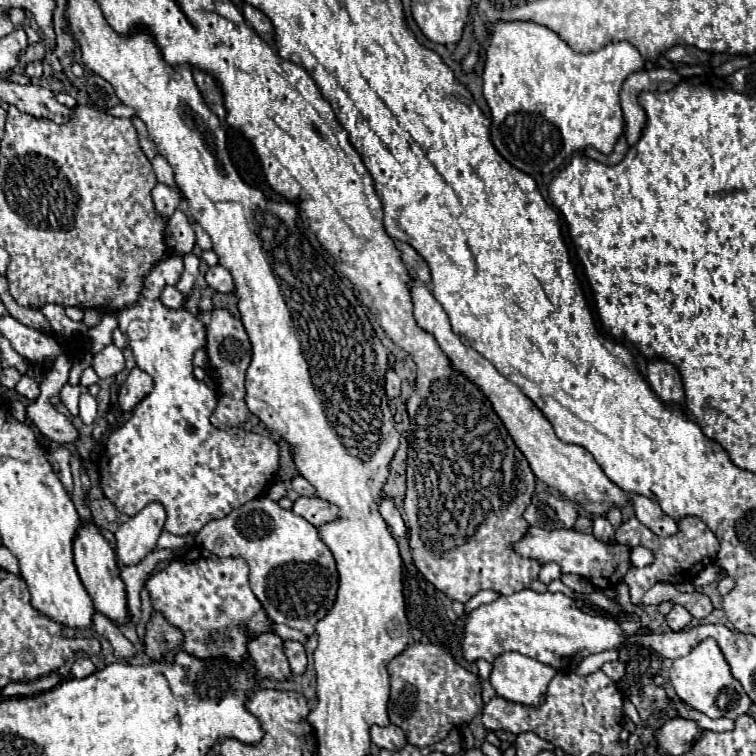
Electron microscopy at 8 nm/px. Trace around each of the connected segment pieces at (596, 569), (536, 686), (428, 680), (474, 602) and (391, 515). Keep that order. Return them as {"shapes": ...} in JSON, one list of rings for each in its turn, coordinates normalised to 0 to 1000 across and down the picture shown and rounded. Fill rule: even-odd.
{"shapes":[[[[700,696],[697,706],[689,714],[684,714],[681,720],[676,720],[676,728],[689,733],[692,738],[702,738],[702,741],[710,741],[716,746],[737,743],[742,749],[742,757],[766,759],[766,762],[782,767],[784,775],[790,775],[795,780],[813,778],[819,770],[819,763],[824,767],[827,757],[835,751],[835,738],[829,738],[829,730],[835,735],[835,725],[829,728],[829,722],[819,722],[819,720],[806,722],[806,720],[787,714],[782,706],[769,706],[761,701],[729,701],[729,704],[724,704],[718,698]]],[[[665,862],[652,873],[647,902],[655,915],[673,929],[713,934],[734,892],[737,884],[708,870],[697,870],[687,862]]],[[[544,852],[512,881],[517,897],[515,952],[528,960],[538,981],[562,989],[583,981],[597,963],[620,958],[639,937],[636,899],[607,881],[594,862],[578,852]]],[[[636,780],[634,786],[628,786],[628,788],[615,799],[615,810],[623,810],[623,807],[628,807],[628,804],[636,802],[636,799],[649,799],[649,796],[655,796],[657,791],[660,791],[657,783],[652,783],[652,780]]],[[[507,661],[501,675],[504,675],[504,683],[509,685],[509,690],[515,693],[520,709],[522,709],[525,714],[528,714],[528,712],[536,712],[536,709],[538,709],[538,698],[536,698],[536,693],[533,693],[533,685],[530,685],[528,675],[520,669],[520,664],[517,664],[517,661]]]]}

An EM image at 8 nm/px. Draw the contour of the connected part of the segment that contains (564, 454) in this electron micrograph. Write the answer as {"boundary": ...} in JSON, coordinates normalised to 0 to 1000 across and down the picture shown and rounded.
{"boundary":[[[549,370],[546,373],[546,381],[544,381],[544,392],[546,392],[546,405],[549,405],[549,423],[552,429],[570,439],[583,463],[591,468],[591,474],[599,479],[599,484],[612,492],[626,508],[631,508],[639,521],[649,529],[652,534],[652,542],[660,548],[660,553],[665,556],[668,566],[673,569],[673,574],[679,577],[681,587],[687,590],[687,595],[694,601],[697,611],[702,614],[710,635],[716,635],[718,640],[739,648],[747,659],[758,661],[758,664],[766,664],[769,669],[774,667],[774,677],[779,680],[803,680],[808,672],[824,672],[832,667],[832,653],[824,651],[816,640],[811,640],[800,624],[795,622],[795,616],[787,611],[787,606],[782,603],[782,598],[776,598],[771,590],[763,590],[763,587],[750,587],[750,585],[742,585],[734,571],[731,571],[731,563],[729,558],[718,550],[718,545],[681,511],[676,508],[673,503],[668,503],[657,487],[644,476],[639,474],[631,463],[626,463],[623,458],[615,458],[607,444],[602,444],[602,439],[597,437],[597,429],[594,429],[594,421],[589,415],[589,410],[583,407],[583,402],[573,394],[573,389],[562,381],[562,376],[557,370]]]}

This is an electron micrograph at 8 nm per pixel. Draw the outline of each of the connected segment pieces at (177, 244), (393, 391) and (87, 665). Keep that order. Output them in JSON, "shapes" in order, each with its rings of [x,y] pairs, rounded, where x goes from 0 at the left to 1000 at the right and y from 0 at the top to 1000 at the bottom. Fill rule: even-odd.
{"shapes":[[[[234,278],[224,291],[221,291],[221,302],[218,302],[218,317],[221,317],[221,325],[242,339],[242,336],[250,336],[258,325],[258,307],[247,291],[247,286]]],[[[520,487],[512,489],[512,497],[509,497],[509,516],[512,516],[512,524],[515,524],[515,526],[525,526],[528,519],[530,519],[530,503],[528,503],[528,497],[522,495]]],[[[104,870],[104,873],[99,873],[99,878],[97,878],[97,884],[94,884],[94,892],[99,894],[99,897],[112,897],[112,894],[118,894],[118,892],[123,892],[126,889],[126,881],[123,881],[123,876],[118,873],[118,870]]]]}

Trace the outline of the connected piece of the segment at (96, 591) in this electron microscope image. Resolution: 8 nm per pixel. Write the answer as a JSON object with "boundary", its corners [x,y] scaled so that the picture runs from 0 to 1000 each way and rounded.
{"boundary":[[[118,690],[107,693],[107,701],[97,720],[97,730],[99,730],[102,757],[107,762],[107,770],[115,780],[115,786],[120,788],[120,794],[126,799],[126,807],[134,810],[136,815],[142,815],[152,825],[171,825],[168,783],[165,783],[165,772],[160,767],[160,754],[152,741],[152,730],[144,722],[144,717],[134,709],[134,704],[126,693],[118,693]]]}

